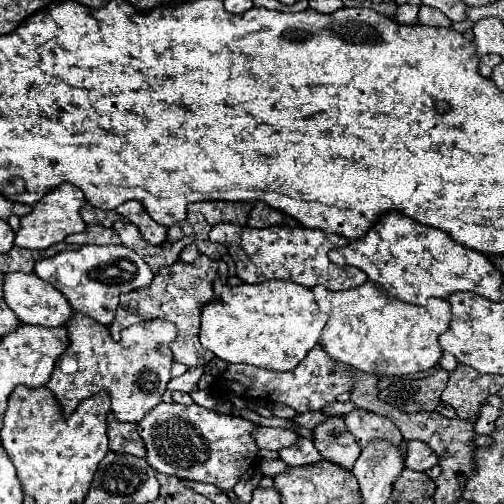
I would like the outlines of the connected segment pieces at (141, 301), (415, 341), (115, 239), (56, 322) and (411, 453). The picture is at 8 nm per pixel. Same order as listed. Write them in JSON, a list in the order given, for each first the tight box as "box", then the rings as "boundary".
[{"box":[109,254,217,368],"boundary":[[[201,254],[191,264],[175,262],[173,266],[161,268],[155,274],[155,278],[153,278],[149,288],[133,290],[133,292],[121,296],[115,320],[109,326],[113,340],[119,342],[119,332],[123,328],[129,328],[131,324],[139,324],[139,322],[149,322],[149,320],[161,318],[161,320],[173,322],[177,326],[177,338],[169,344],[169,348],[173,352],[173,360],[185,364],[187,368],[203,368],[203,366],[207,366],[215,356],[201,346],[199,328],[201,328],[201,308],[205,304],[213,302],[213,282],[215,280],[217,280],[217,272],[213,270],[211,260],[205,254]]]},{"box":[313,282,451,376],"boundary":[[[365,282],[357,288],[341,290],[341,292],[333,292],[325,286],[315,286],[313,294],[319,308],[325,314],[329,314],[329,322],[323,330],[323,350],[333,360],[377,376],[407,376],[407,374],[429,370],[439,364],[443,352],[437,338],[449,328],[449,320],[451,320],[451,306],[445,298],[429,298],[427,306],[413,306],[393,296],[387,296],[387,292],[375,286],[373,282]]]},{"box":[65,224,119,245],"boundary":[[[93,224],[93,226],[87,226],[83,232],[79,234],[71,234],[67,236],[65,242],[68,244],[95,244],[95,245],[110,245],[119,244],[119,234],[113,230],[113,228],[105,228],[105,226],[99,226],[99,224]]]},{"box":[3,274,75,328],"boundary":[[[5,274],[3,292],[5,292],[3,300],[23,324],[35,324],[35,326],[47,326],[47,328],[65,326],[75,316],[75,310],[65,300],[65,296],[61,296],[57,288],[53,288],[49,282],[41,280],[35,274]]]},{"box":[405,440,437,472],"boundary":[[[419,440],[409,442],[409,450],[407,450],[407,458],[405,458],[405,466],[409,470],[427,472],[435,464],[437,464],[437,454],[425,442],[419,442]]]}]

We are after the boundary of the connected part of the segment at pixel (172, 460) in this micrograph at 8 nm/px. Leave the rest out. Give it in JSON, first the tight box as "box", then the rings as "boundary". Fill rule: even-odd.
{"box":[139,404,259,492],"boundary":[[[157,404],[139,424],[139,436],[145,442],[149,458],[147,464],[161,474],[177,476],[181,480],[197,480],[215,484],[219,490],[229,492],[241,480],[241,476],[251,468],[245,466],[257,458],[257,442],[253,440],[253,430],[259,426],[251,420],[233,414],[219,414],[203,406],[191,404]]]}

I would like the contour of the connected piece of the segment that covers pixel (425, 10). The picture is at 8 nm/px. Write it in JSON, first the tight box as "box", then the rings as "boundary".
{"box":[419,6,453,26],"boundary":[[[421,6],[419,8],[419,24],[427,24],[427,26],[451,26],[453,22],[439,10],[429,8],[429,6]]]}

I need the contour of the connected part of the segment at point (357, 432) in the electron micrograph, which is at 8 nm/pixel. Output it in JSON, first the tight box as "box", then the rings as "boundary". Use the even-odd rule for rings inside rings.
{"box":[343,408,403,448],"boundary":[[[355,408],[347,416],[343,416],[343,420],[345,420],[347,430],[355,436],[361,448],[365,448],[365,444],[369,444],[371,440],[391,440],[393,446],[399,446],[403,440],[401,432],[385,416]]]}

